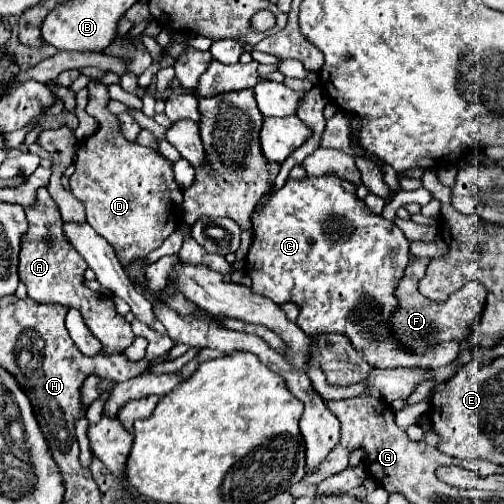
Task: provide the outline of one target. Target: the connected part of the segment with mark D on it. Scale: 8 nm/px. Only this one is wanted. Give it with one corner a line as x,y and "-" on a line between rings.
91,81
87,89
87,113
97,119
99,129
81,143
69,185
71,193
87,209
87,223
111,243
121,263
129,263
159,249
179,227
183,221
183,189
175,181
173,161
121,135
117,117
107,111
107,85

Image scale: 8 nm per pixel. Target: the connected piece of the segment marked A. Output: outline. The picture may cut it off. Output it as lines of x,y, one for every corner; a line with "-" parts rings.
45,187
39,189
35,207
25,209
25,215
29,221
29,229
21,239
19,279
27,285
27,295
39,303
59,303
65,307
75,307
83,315
83,321
91,335
101,341
103,355
115,355
127,349
135,339
131,325
123,315
115,311
115,305
105,305
105,297
85,285
87,261
75,251
75,247
71,247
71,243
67,243
59,209

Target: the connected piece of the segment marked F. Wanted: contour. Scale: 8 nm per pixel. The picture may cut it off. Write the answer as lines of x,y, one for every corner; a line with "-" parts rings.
411,259
409,261
399,281
399,287
395,291
397,307
389,315
391,331
395,331
395,335
403,339
403,347
411,347
411,351
427,351
427,347
435,347
435,343
445,343
445,341
457,341
457,343
469,341
471,331
475,329
475,323
479,321
483,307
485,307
485,289
477,281
463,285
443,303
431,301
425,295
421,295
419,279
423,279
423,273
427,271
429,261
431,259

